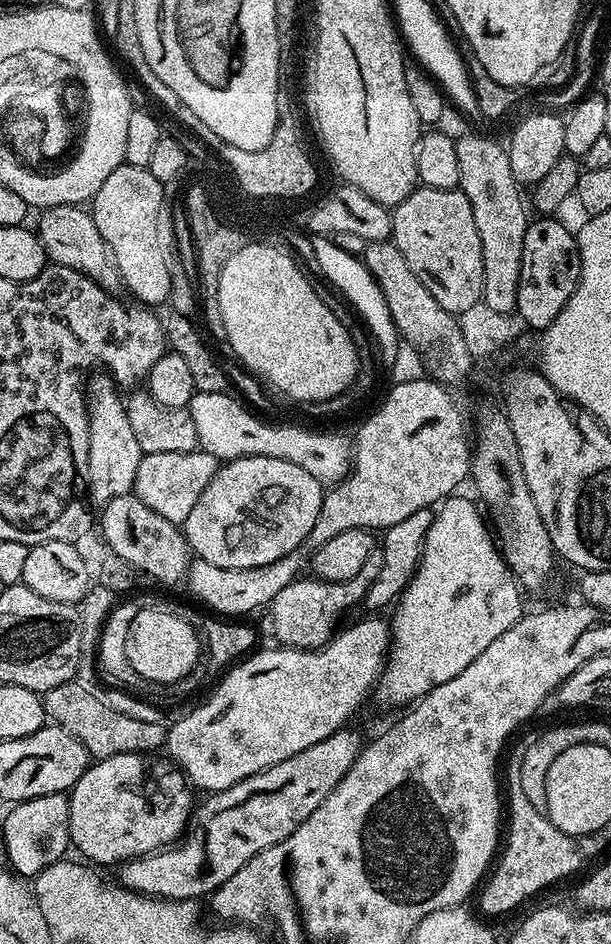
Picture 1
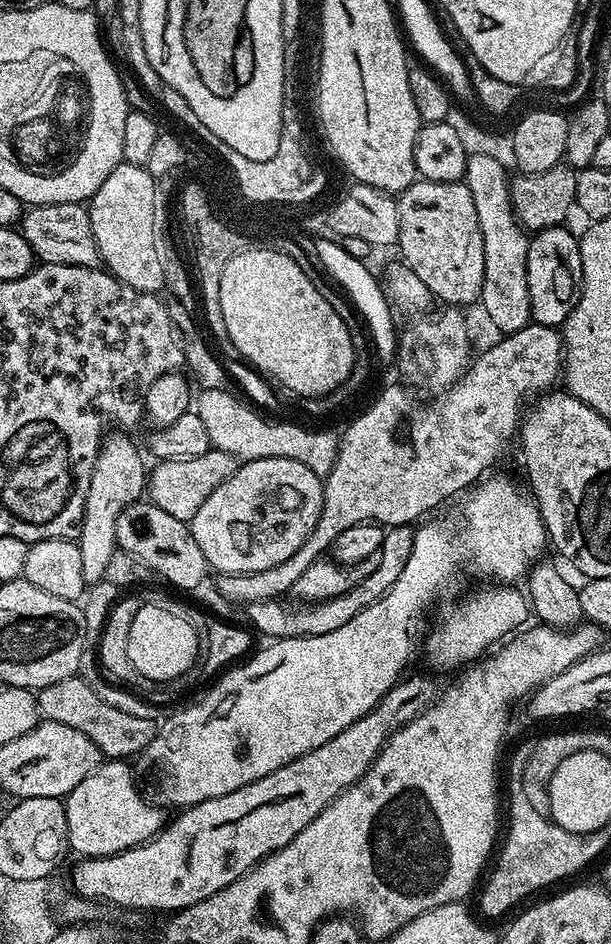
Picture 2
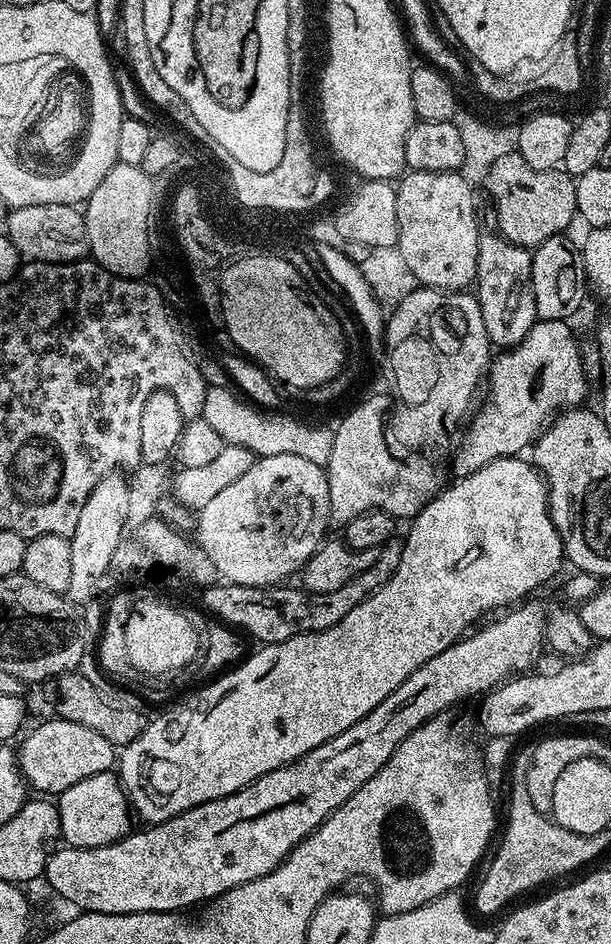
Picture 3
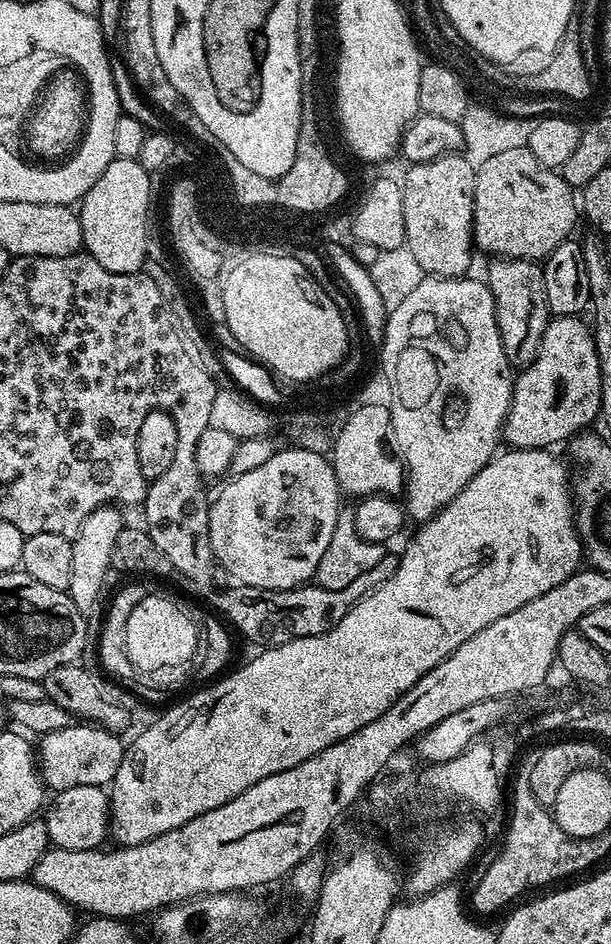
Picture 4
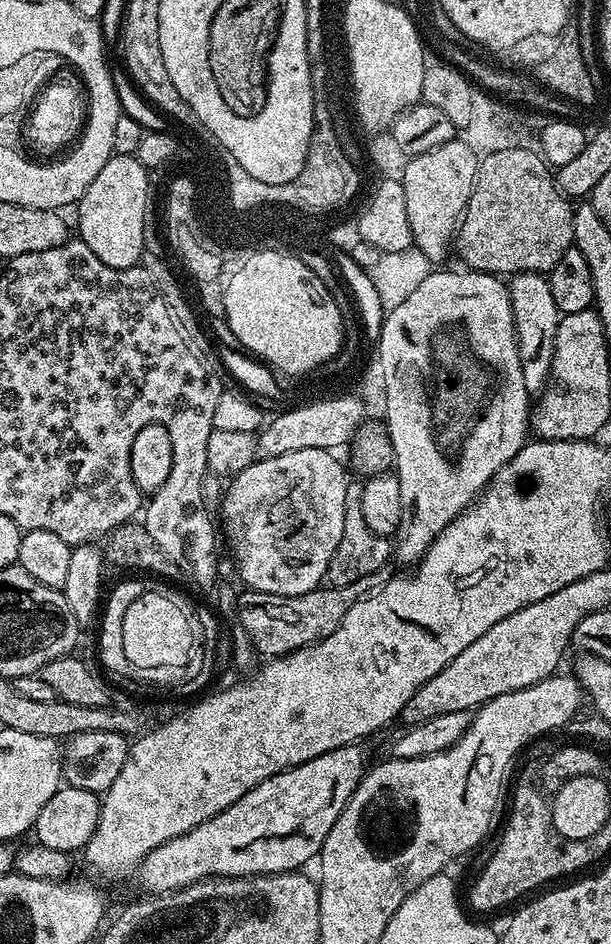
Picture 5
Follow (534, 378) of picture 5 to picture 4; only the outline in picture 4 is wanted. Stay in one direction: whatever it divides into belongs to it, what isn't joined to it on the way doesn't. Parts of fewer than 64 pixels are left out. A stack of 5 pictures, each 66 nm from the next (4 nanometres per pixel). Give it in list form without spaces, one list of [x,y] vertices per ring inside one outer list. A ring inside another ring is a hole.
[[[496,258],[491,263],[488,276],[486,275],[486,283],[494,298],[494,310],[502,346],[513,365],[527,366],[536,357],[542,342],[542,334],[550,319],[546,302],[544,269],[539,263],[531,260]]]

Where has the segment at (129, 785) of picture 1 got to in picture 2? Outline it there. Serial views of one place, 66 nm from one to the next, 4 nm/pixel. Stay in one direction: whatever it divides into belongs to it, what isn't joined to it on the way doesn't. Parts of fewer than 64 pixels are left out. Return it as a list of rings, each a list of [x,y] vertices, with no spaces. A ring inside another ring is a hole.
[[[108,760],[101,763],[100,767],[95,768],[86,778],[82,778],[82,782],[78,782],[78,786],[74,786],[74,790],[68,793],[64,800],[68,846],[73,853],[77,852],[75,854],[77,857],[113,856],[127,848],[144,844],[164,827],[166,823],[165,809],[147,799],[144,801],[140,797],[140,792],[136,789],[137,777],[134,772],[134,777],[132,777],[132,772],[127,768],[128,766],[123,760]]]

